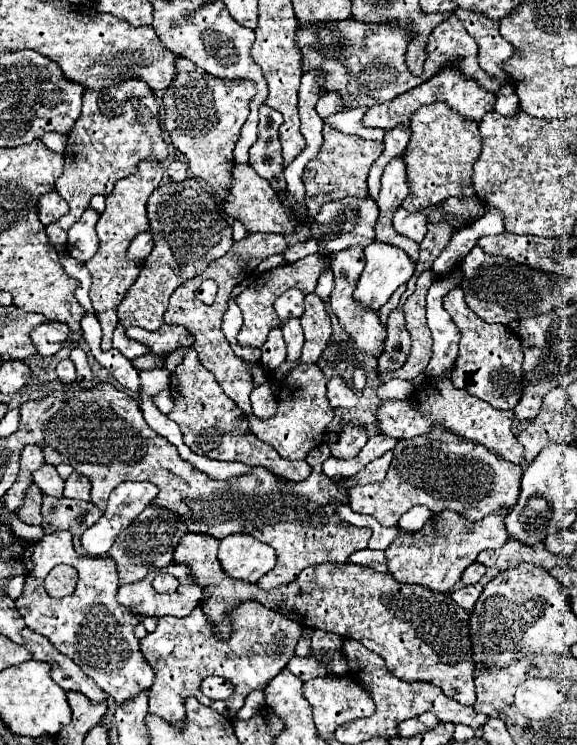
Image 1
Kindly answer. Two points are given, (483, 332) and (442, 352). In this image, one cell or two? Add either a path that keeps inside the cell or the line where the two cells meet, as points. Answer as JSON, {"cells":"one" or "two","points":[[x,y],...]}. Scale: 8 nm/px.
{"cells":"two","points":[[452,370],[458,357],[460,331],[444,308],[443,297],[453,287],[459,286]]}

